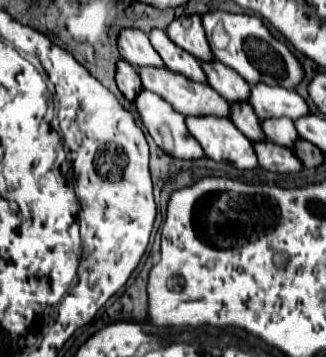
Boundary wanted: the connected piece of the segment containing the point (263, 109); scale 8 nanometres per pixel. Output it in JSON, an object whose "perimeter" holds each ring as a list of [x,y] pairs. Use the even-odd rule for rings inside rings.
{"perimeter":[[[250,84],[250,104],[260,120],[282,116],[296,120],[308,114],[308,104],[296,94],[296,90],[282,86]]]}

